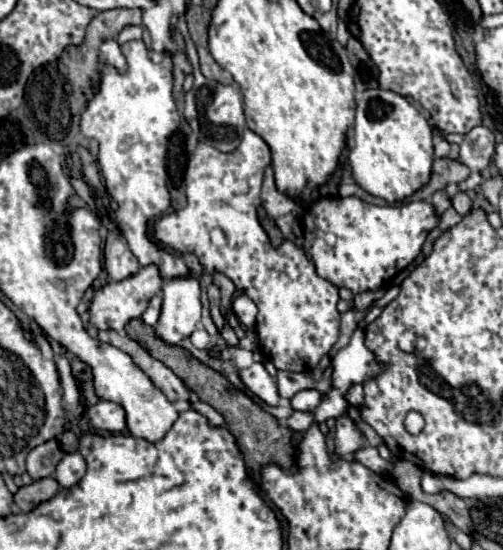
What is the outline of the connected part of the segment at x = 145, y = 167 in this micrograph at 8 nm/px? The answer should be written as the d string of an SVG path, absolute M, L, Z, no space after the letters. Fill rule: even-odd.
M128 41L122 45L128 59L128 71L120 75L114 67L102 65L100 91L82 113L80 131L99 144L98 165L106 189L116 203L116 223L130 245L130 251L142 267L156 265L164 279L188 275L184 259L162 249L148 237L148 221L160 217L170 207L167 170L164 157L168 137L178 129L180 115L172 99L172 59L164 57L160 65L148 59L144 41Z

